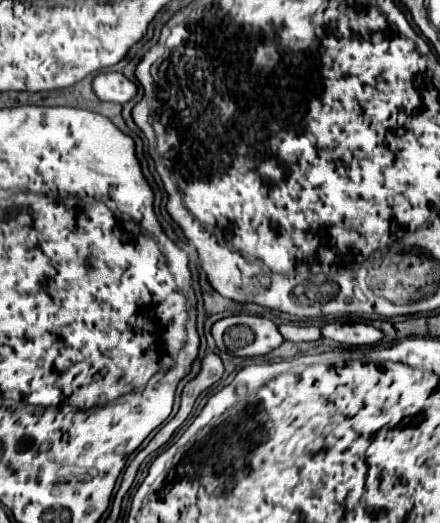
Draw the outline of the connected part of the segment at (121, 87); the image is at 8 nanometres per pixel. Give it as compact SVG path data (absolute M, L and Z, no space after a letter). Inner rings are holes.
M99 73L93 79L91 87L101 101L111 101L119 105L127 103L137 93L137 87L123 73Z

